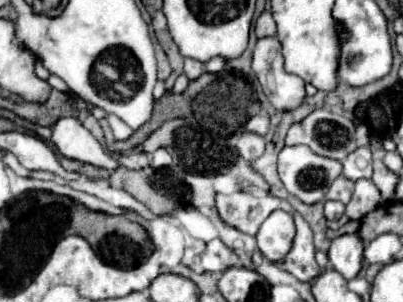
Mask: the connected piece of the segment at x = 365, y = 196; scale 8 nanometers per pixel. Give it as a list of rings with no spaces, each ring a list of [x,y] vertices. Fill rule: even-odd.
[[[357,180],[353,198],[347,204],[347,216],[351,220],[361,220],[365,214],[369,214],[371,210],[375,210],[381,204],[383,204],[383,200],[381,200],[377,186],[371,180]]]

